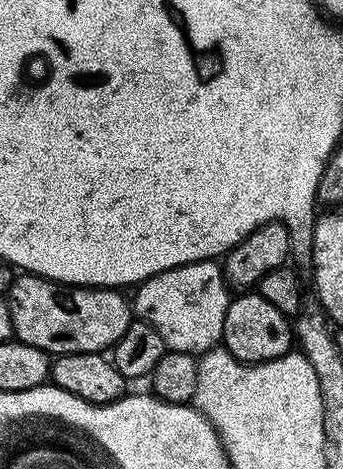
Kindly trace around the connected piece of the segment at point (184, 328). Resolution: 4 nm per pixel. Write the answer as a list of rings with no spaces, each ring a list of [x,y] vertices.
[[[203,260],[157,274],[136,288],[133,309],[142,321],[154,325],[168,350],[202,355],[221,342],[231,300],[226,274],[216,260]]]

